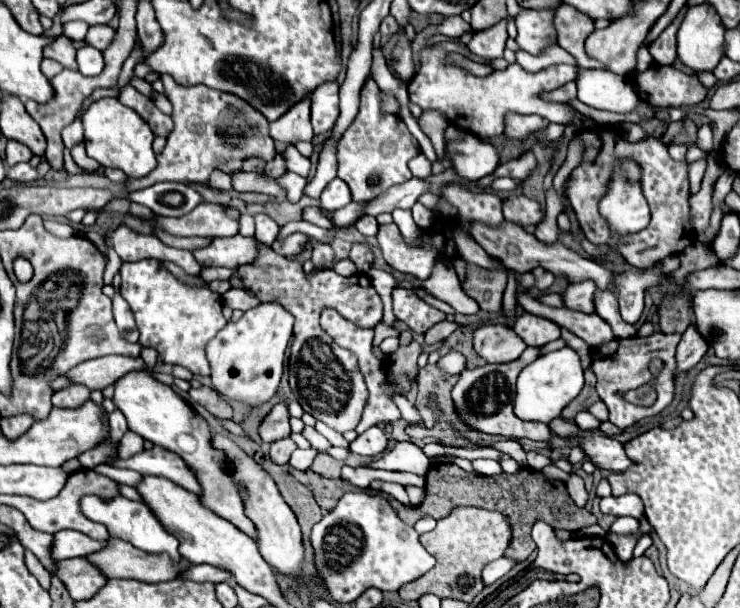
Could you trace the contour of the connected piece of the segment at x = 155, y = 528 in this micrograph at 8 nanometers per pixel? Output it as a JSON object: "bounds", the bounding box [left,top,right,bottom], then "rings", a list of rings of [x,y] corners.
{"bounds":[80,496,182,562],"rings":[[[84,496],[80,500],[80,508],[82,508],[82,514],[88,520],[104,524],[112,538],[126,540],[132,546],[136,546],[136,548],[140,548],[140,550],[144,550],[148,554],[162,554],[162,552],[166,552],[176,562],[180,562],[182,556],[178,556],[178,540],[164,530],[164,526],[156,520],[156,516],[146,508],[144,502],[134,502],[134,500],[128,500],[124,496],[116,496],[112,500],[102,500],[98,496]]]}

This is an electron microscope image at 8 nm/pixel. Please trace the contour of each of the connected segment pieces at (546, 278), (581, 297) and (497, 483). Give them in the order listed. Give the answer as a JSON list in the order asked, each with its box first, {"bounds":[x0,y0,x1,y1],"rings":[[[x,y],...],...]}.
[{"bounds":[532,268,554,292],"rings":[[[536,268],[532,274],[534,274],[534,278],[536,278],[534,286],[536,286],[540,292],[546,292],[546,290],[552,286],[552,282],[554,282],[554,276],[548,274],[544,268]]]},{"bounds":[564,280,596,314],"rings":[[[586,280],[584,284],[570,284],[564,292],[566,308],[578,310],[584,314],[592,314],[594,312],[594,294],[596,294],[596,284],[592,284],[592,280]]]},{"bounds":[390,464,596,562],"rings":[[[434,464],[426,474],[426,498],[418,508],[404,506],[390,498],[392,508],[400,516],[404,524],[416,524],[418,516],[434,516],[436,520],[448,516],[456,506],[478,506],[488,510],[506,512],[508,520],[512,520],[512,540],[506,548],[506,556],[514,558],[518,562],[526,560],[534,552],[534,540],[530,536],[530,530],[534,522],[544,520],[552,528],[578,532],[580,528],[596,524],[596,516],[588,512],[586,508],[578,508],[572,498],[568,496],[564,482],[548,480],[540,471],[529,467],[522,467],[516,474],[501,473],[493,476],[478,476],[472,472],[466,472],[454,464]]]}]

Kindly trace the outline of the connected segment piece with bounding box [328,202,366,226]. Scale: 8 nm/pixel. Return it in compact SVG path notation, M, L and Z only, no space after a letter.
M350 202L348 206L344 206L340 210L334 210L334 212L328 210L328 216L334 222L334 226L346 226L346 224L352 224L356 220L356 216L362 212L364 206L366 204L354 204L354 202Z

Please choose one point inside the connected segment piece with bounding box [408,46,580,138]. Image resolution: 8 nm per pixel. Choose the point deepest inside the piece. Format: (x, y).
(439, 83)

